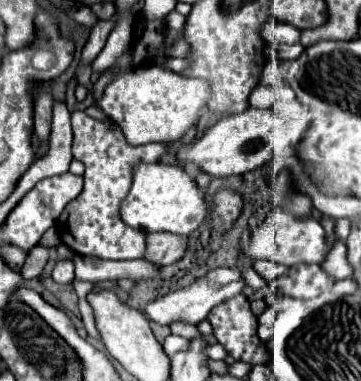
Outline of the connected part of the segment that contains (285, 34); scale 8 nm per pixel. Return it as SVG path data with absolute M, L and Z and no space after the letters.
M268 21L264 23L260 35L272 45L278 45L278 43L298 43L300 41L300 29L296 27L290 27L282 21Z

